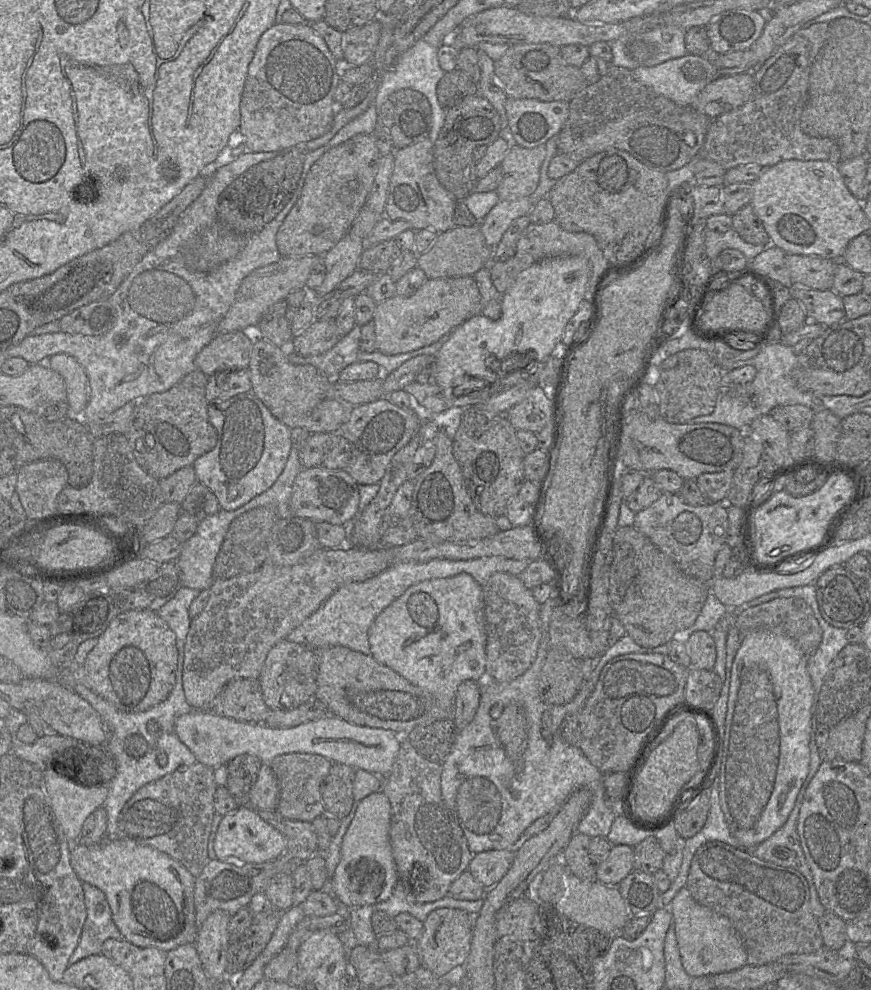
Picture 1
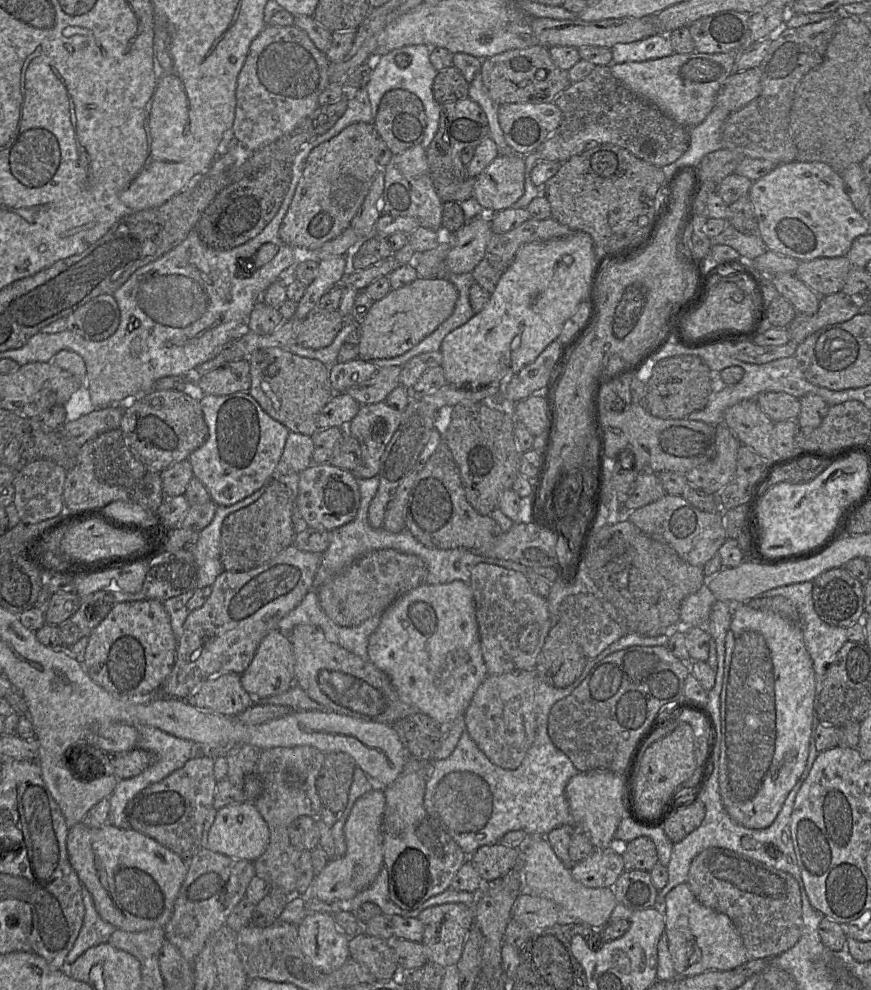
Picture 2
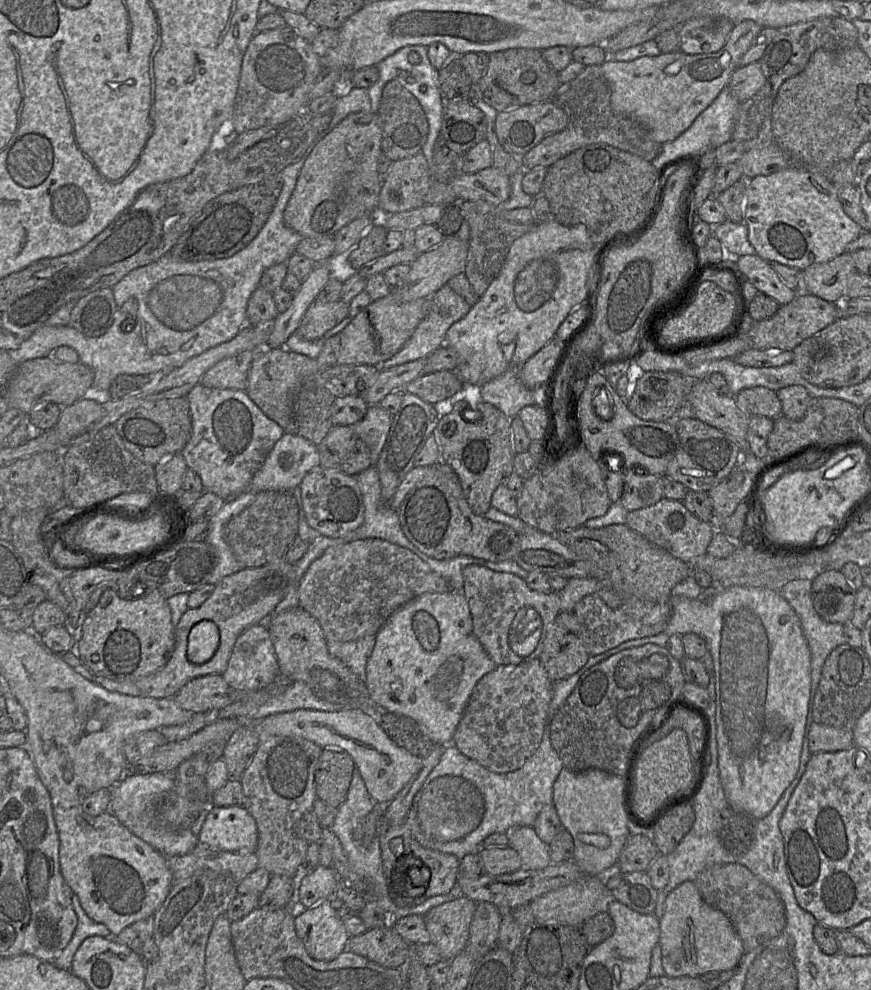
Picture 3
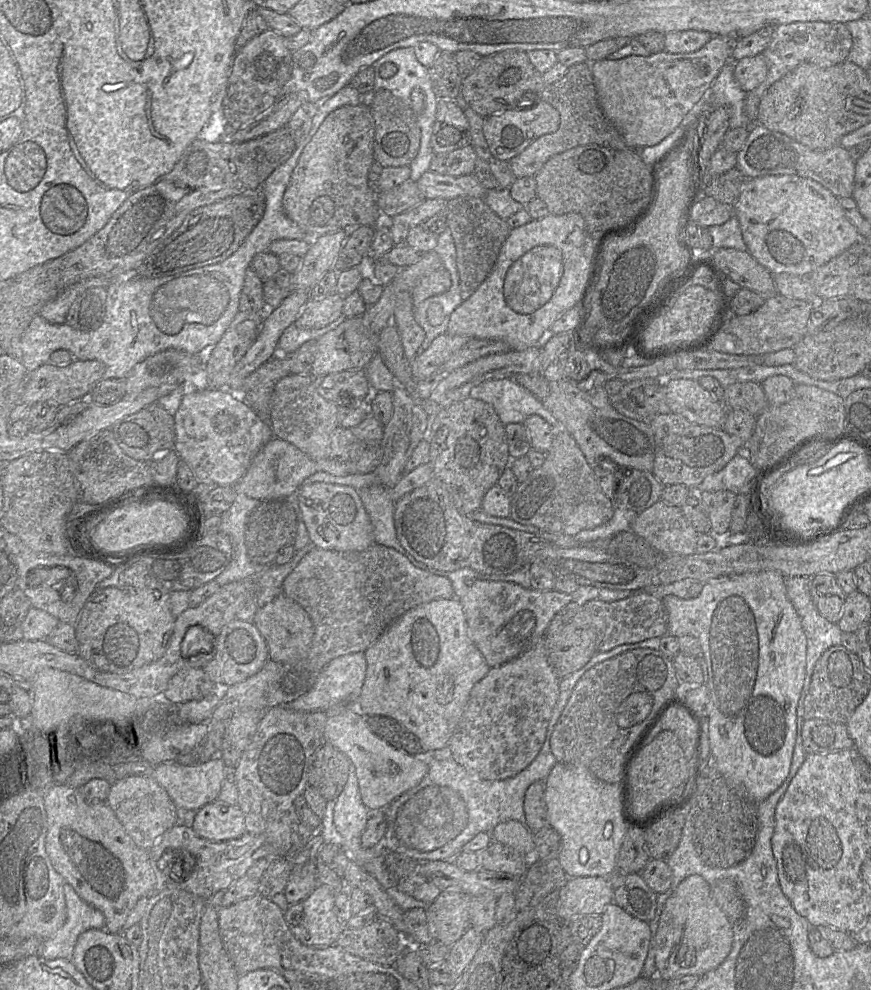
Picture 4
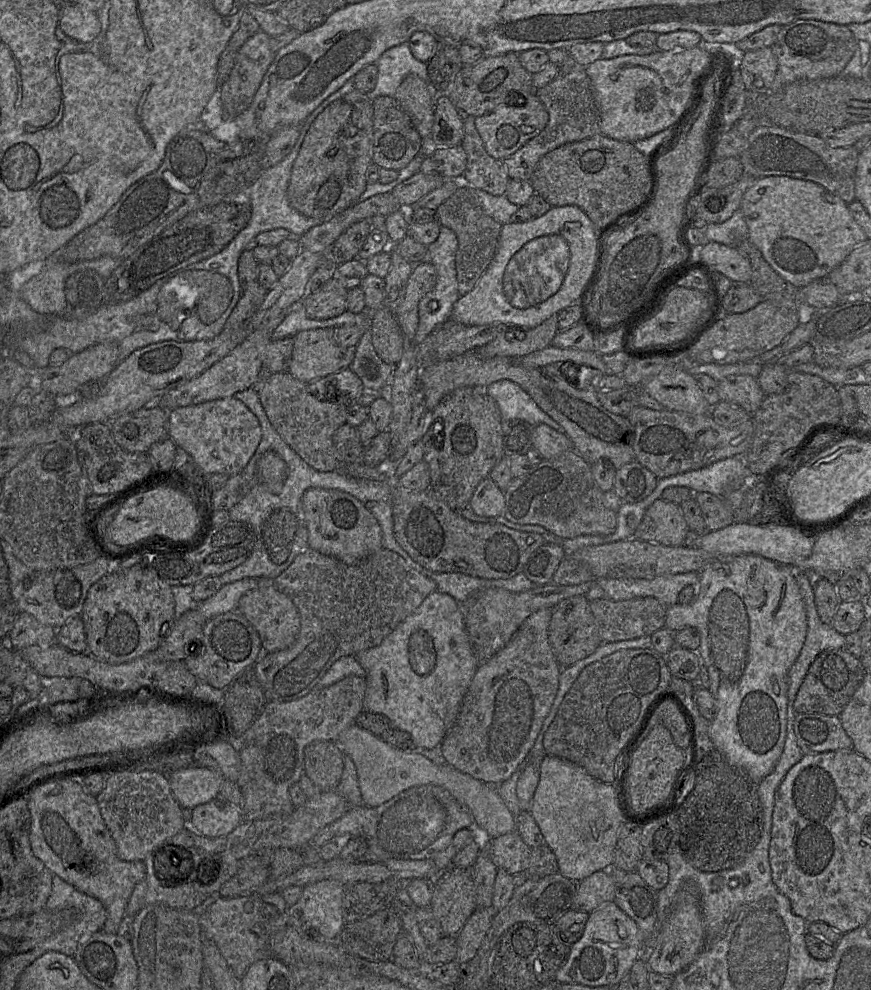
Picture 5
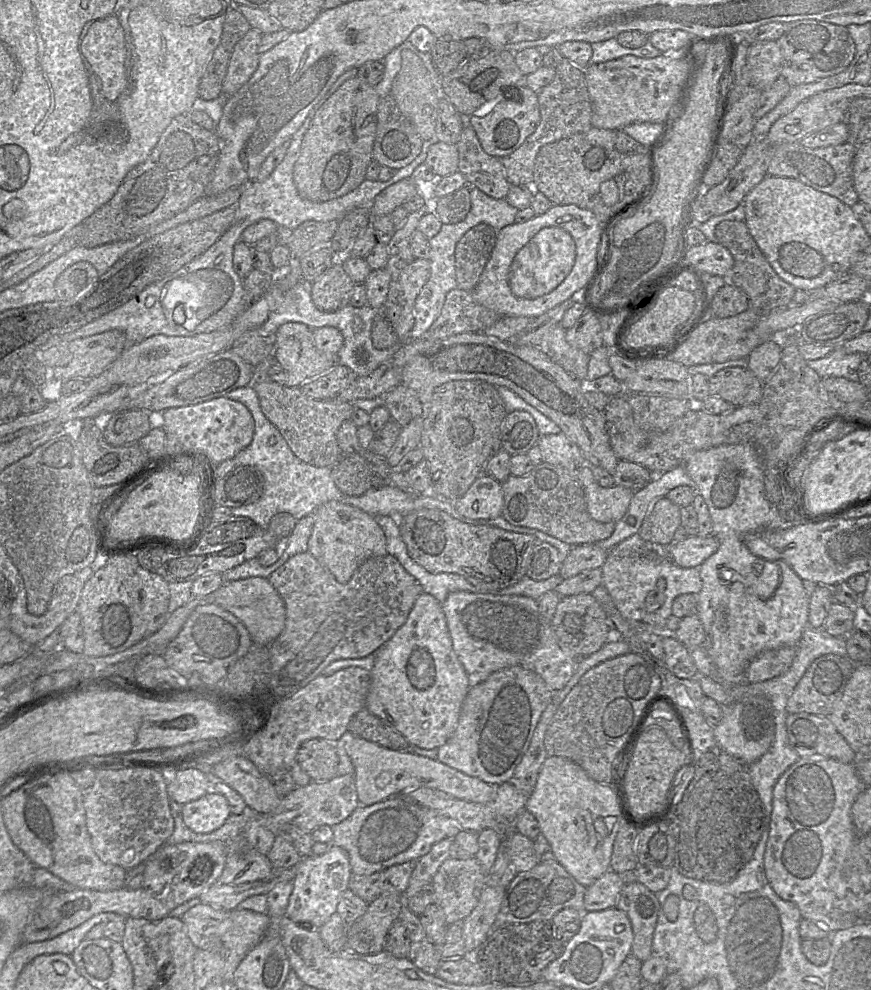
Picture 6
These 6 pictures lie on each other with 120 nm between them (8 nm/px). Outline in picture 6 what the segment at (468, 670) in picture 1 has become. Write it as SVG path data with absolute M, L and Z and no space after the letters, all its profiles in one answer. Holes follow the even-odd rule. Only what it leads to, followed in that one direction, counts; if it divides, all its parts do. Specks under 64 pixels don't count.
M421 593L405 623L374 654L365 708L400 733L412 746L423 749L442 746L457 726L470 688L467 673L453 649L442 603L430 594Z

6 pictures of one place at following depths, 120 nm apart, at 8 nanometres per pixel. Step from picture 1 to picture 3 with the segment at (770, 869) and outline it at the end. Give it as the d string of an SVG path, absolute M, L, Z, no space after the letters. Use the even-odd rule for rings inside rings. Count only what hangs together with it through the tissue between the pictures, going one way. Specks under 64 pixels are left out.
M737 863L716 864L704 869L694 880L704 901L722 911L739 935L744 952L779 936L786 925L785 906L777 892L747 867Z

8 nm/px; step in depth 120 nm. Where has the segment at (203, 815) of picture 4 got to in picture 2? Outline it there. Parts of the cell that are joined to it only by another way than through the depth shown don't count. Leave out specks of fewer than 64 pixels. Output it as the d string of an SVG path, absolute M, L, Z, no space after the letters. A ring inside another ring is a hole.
M257 774L249 775L244 782L246 802L225 806L216 811L215 820L208 834L207 848L236 860L254 862L266 850L269 843L269 827L254 805L263 791L263 783Z

